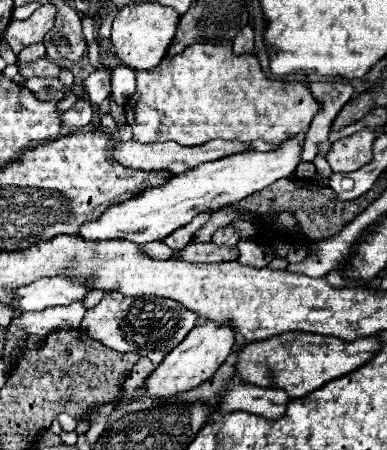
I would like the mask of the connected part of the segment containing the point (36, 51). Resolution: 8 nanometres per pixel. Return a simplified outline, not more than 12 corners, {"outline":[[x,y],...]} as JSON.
{"outline":[[30,44],[18,54],[20,62],[34,62],[44,58],[46,48],[40,44]]}

